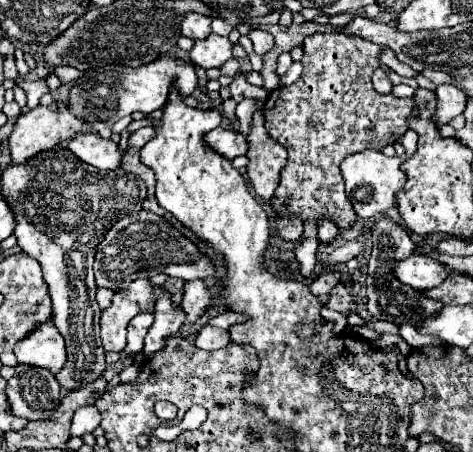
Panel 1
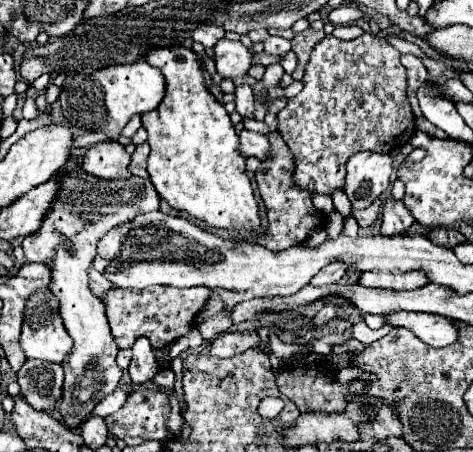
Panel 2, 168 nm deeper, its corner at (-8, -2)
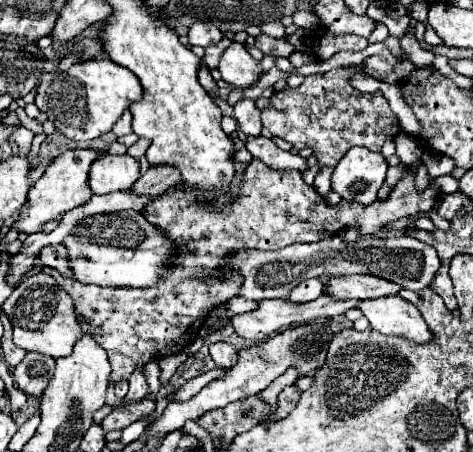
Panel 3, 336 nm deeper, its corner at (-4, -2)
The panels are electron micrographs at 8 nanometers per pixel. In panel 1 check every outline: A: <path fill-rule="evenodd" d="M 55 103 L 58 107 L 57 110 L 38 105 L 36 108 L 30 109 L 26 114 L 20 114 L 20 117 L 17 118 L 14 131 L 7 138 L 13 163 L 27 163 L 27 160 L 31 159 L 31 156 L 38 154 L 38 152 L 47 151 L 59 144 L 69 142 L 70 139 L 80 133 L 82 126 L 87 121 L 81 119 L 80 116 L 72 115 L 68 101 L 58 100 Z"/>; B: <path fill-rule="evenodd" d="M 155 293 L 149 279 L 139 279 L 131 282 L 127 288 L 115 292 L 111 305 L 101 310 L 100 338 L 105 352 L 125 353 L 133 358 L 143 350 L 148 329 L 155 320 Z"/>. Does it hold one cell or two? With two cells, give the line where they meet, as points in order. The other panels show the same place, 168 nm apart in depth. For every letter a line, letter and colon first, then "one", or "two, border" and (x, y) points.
A: one
B: two, border (153, 311), (140, 311), (127, 324), (123, 351)

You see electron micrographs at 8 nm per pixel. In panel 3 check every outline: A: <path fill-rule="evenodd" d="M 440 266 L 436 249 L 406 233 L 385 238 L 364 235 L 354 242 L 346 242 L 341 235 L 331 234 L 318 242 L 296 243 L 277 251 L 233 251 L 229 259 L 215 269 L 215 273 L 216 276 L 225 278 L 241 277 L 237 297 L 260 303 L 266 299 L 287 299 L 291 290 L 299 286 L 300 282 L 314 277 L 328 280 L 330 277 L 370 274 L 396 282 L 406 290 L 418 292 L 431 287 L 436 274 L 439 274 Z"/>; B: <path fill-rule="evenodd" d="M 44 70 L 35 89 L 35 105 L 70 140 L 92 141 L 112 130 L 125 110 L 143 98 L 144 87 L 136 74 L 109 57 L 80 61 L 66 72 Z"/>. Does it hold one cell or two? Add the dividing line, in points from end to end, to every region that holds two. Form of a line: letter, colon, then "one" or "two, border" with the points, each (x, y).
A: one
B: one

